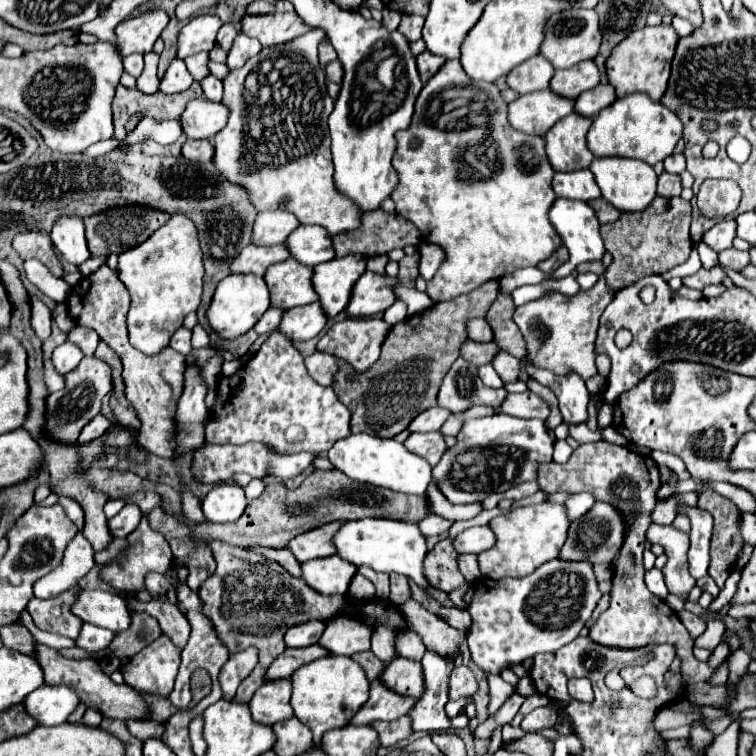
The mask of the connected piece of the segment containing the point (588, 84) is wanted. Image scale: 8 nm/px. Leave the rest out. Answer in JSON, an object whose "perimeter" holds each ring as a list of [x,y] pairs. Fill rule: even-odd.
{"perimeter":[[[582,61],[582,63],[578,63],[578,65],[570,67],[570,69],[558,69],[558,71],[554,73],[554,79],[550,81],[550,89],[552,89],[554,93],[566,97],[566,99],[576,99],[582,91],[588,91],[588,89],[596,87],[598,83],[600,83],[600,71],[598,71],[596,63],[594,63],[594,61]]]}

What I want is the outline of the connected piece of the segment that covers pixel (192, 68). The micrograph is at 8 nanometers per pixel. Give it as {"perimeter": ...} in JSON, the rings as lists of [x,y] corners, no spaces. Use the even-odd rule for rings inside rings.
{"perimeter":[[[198,53],[198,55],[186,57],[184,63],[188,65],[188,71],[190,71],[190,75],[192,75],[196,81],[202,79],[202,77],[206,77],[206,75],[210,73],[208,67],[206,67],[206,63],[208,63],[208,53]]]}

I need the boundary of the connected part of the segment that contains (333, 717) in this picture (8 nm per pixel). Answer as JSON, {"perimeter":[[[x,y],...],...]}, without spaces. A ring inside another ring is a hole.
{"perimeter":[[[328,655],[316,659],[314,663],[308,663],[306,667],[300,667],[292,675],[292,683],[294,683],[292,691],[294,715],[314,733],[310,749],[320,749],[322,735],[326,731],[348,725],[350,719],[360,711],[360,707],[370,697],[370,681],[364,669],[354,659],[342,655]]]}

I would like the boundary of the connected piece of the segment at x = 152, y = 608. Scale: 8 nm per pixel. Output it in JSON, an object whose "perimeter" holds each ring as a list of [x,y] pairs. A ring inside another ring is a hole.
{"perimeter":[[[126,597],[132,611],[146,611],[152,617],[158,619],[162,631],[182,649],[186,645],[186,639],[190,635],[190,625],[186,623],[186,617],[178,611],[176,605],[168,603],[166,599],[152,599],[150,603],[138,603],[134,597]]]}

